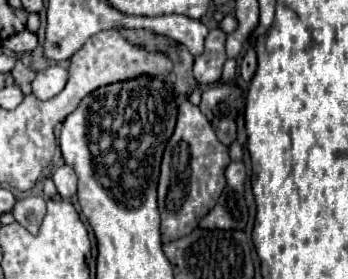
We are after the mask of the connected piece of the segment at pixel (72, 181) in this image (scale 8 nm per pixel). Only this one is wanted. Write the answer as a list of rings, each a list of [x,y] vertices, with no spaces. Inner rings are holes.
[[[60,166],[54,174],[52,174],[52,180],[54,180],[54,184],[56,184],[56,190],[58,190],[58,194],[60,194],[60,198],[72,198],[74,194],[76,194],[76,182],[78,182],[78,178],[76,178],[76,174],[74,174],[74,170],[70,168],[70,166]]]

